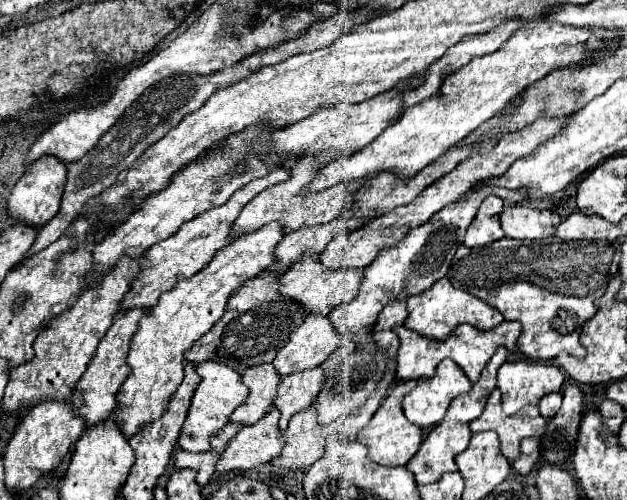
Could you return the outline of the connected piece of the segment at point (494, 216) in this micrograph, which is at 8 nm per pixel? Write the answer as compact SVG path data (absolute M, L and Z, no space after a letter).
M489 195L481 203L473 223L469 225L463 243L467 247L483 247L483 245L489 245L497 239L503 239L505 235L503 235L503 229L499 225L501 209L503 209L503 199L499 199L495 195Z

